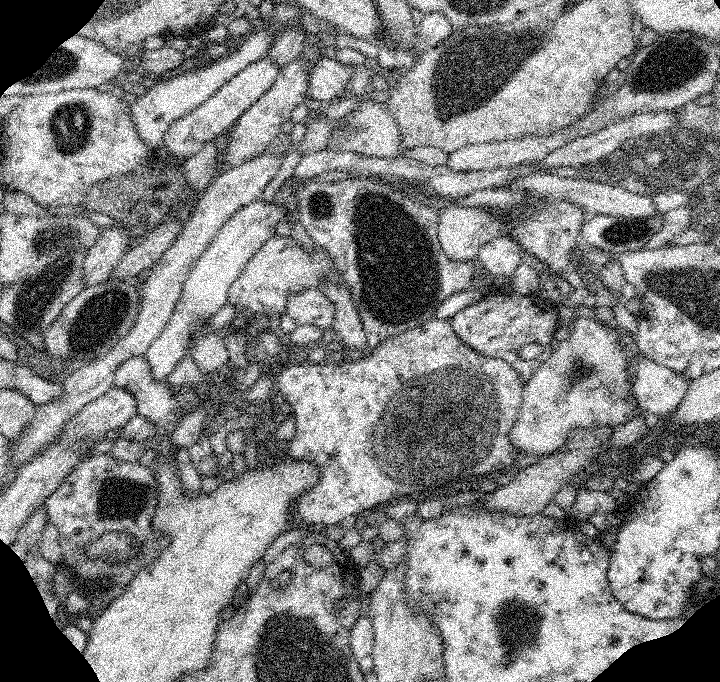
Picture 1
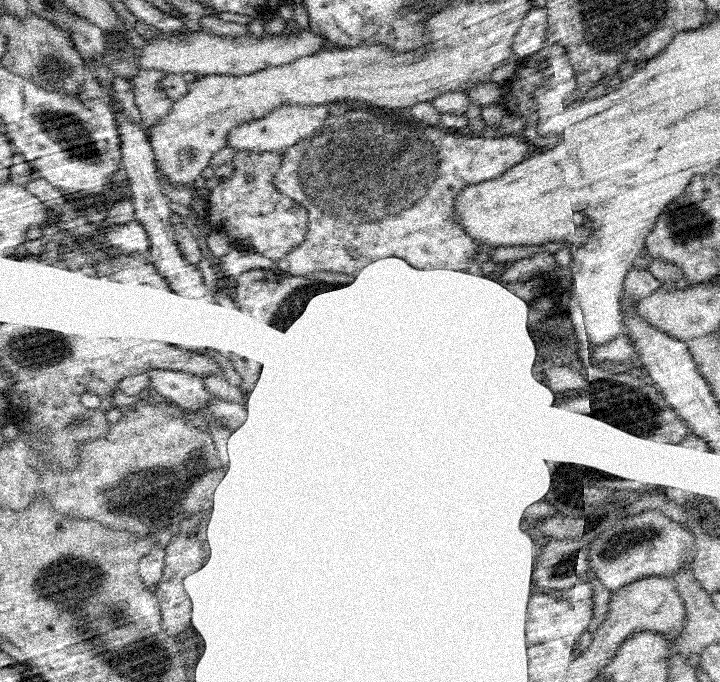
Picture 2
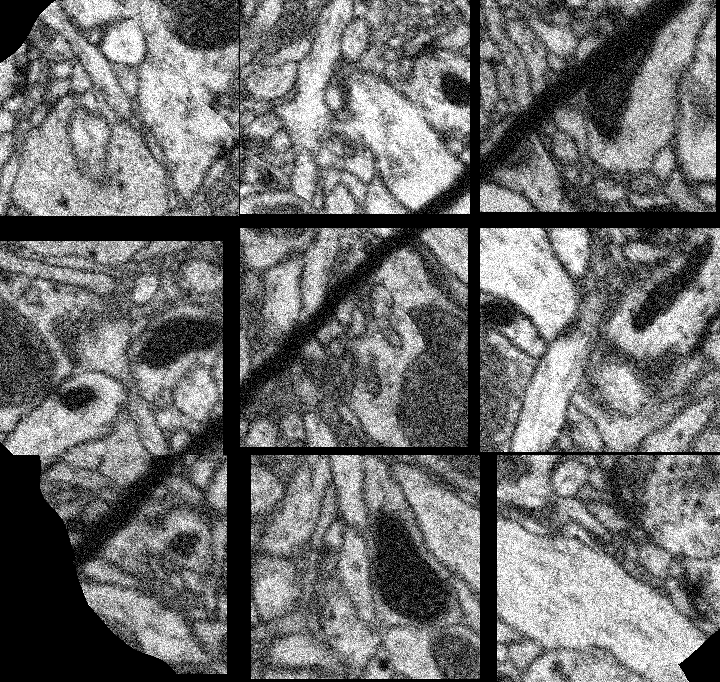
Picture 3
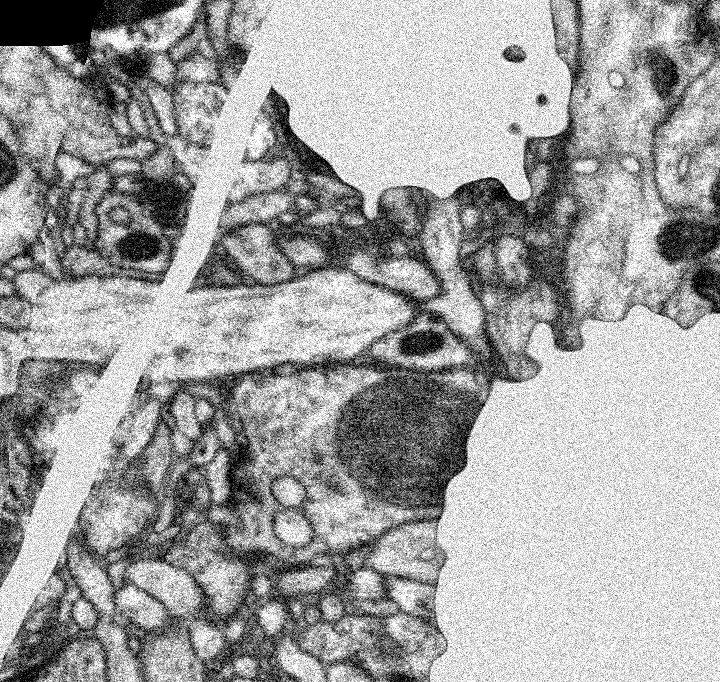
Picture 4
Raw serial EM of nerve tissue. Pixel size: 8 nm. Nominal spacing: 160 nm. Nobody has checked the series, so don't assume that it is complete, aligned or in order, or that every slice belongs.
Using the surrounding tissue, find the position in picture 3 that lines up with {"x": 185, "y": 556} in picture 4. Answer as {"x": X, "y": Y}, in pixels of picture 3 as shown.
{"x": 261, "y": 324}

